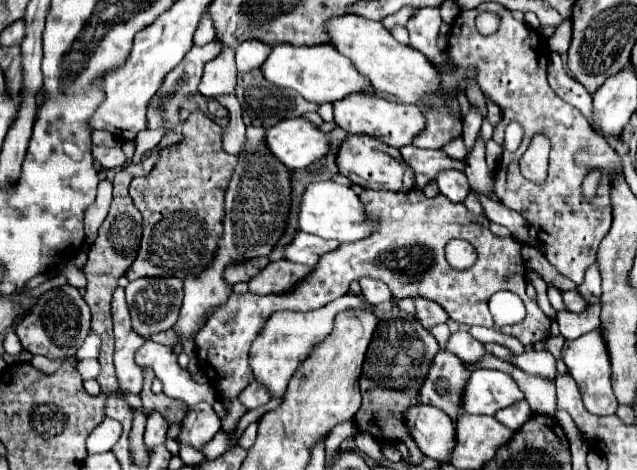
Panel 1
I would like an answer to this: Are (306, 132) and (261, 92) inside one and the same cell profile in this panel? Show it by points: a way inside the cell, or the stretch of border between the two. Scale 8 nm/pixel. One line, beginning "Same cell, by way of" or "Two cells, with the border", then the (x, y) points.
Two cells, with the border (265, 128), (271, 127), (272, 125), (277, 124), (279, 120), (288, 117), (304, 117)

